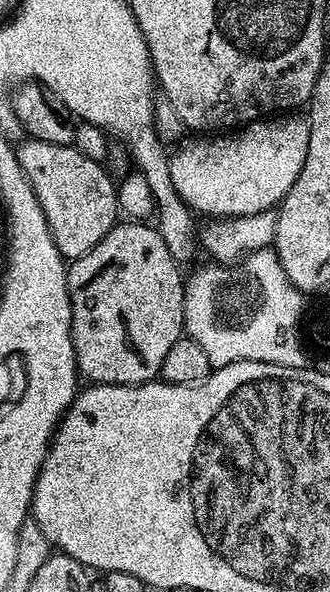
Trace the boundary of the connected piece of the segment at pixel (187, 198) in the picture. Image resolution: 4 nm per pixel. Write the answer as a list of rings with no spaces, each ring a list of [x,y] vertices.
[[[278,116],[217,136],[190,136],[170,158],[170,180],[182,202],[207,219],[250,217],[273,211],[296,184],[304,156],[308,156],[310,119]]]

